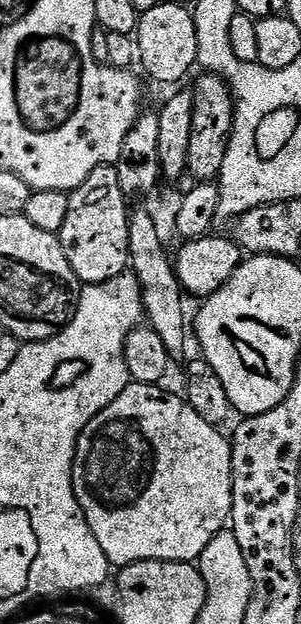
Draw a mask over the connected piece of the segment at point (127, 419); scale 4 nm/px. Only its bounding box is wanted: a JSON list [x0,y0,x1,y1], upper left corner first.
[73,381,233,568]

